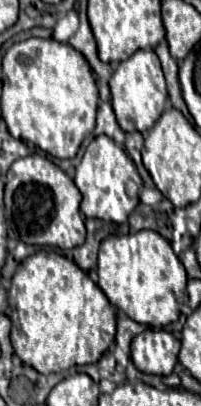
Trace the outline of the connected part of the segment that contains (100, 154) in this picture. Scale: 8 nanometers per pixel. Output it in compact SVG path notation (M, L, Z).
M101 134L87 146L85 156L75 172L75 186L83 196L81 212L87 218L101 218L105 222L123 224L139 204L139 190L143 180L127 152L119 148L111 138Z

